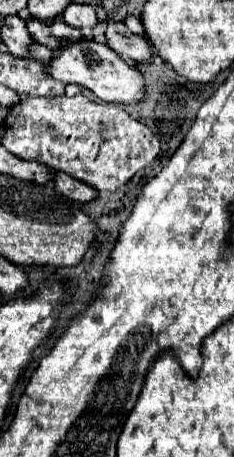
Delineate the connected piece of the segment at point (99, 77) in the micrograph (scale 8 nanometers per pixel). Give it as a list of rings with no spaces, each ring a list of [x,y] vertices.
[[[95,40],[73,42],[63,48],[55,48],[55,58],[49,62],[49,76],[59,78],[63,82],[79,84],[81,88],[91,90],[103,102],[121,102],[121,104],[137,104],[145,96],[145,80],[141,72],[131,66],[131,62],[119,58],[109,46],[99,44]]]

